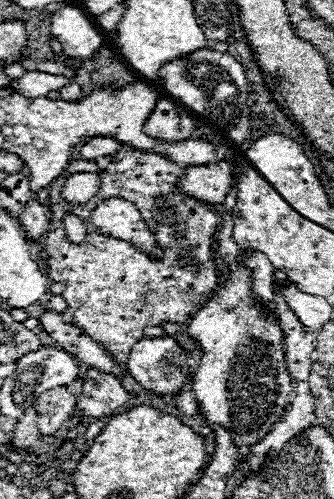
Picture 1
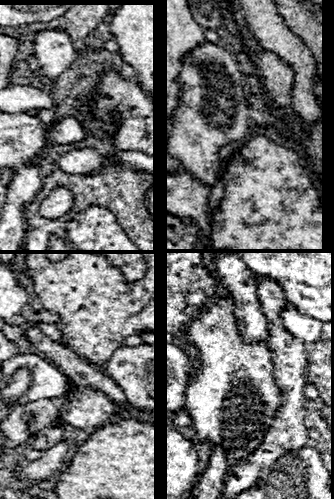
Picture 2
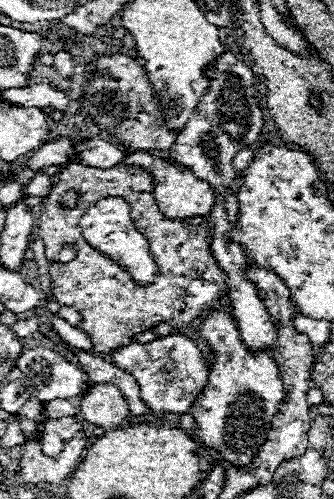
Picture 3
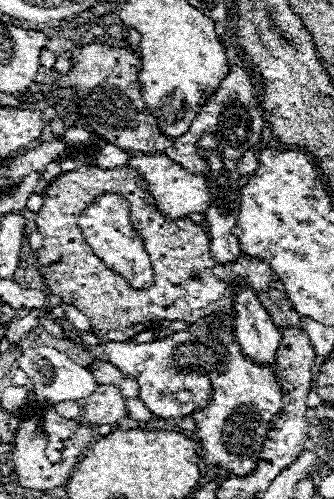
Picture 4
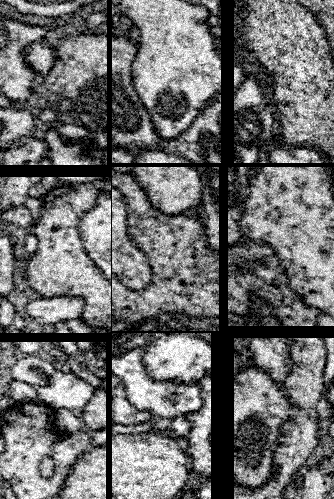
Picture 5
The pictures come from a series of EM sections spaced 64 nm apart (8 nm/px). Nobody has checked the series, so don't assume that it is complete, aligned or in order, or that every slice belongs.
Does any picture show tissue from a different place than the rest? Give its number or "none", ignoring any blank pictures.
none

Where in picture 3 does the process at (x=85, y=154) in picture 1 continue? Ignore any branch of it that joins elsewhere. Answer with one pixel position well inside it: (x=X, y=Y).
(x=92, y=154)

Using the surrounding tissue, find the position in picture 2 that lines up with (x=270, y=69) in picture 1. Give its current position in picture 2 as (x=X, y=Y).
(x=264, y=61)

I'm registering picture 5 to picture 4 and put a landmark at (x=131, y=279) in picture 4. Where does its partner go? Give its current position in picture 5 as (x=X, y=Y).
(x=127, y=277)

